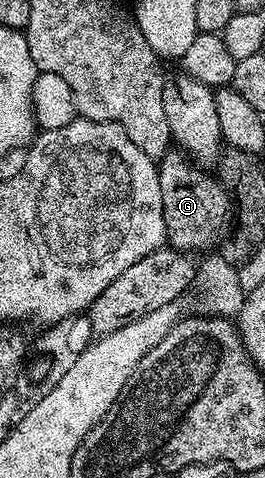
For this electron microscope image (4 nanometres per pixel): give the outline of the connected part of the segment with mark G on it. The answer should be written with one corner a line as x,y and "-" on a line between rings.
168,150
162,160
157,164
159,181
161,182
161,210
165,218
165,230
167,231
166,243
179,252
196,254
195,252
207,252
216,247
227,235
233,224
233,201
226,188
219,183
214,175
211,176
206,167
200,166
190,159
182,150

